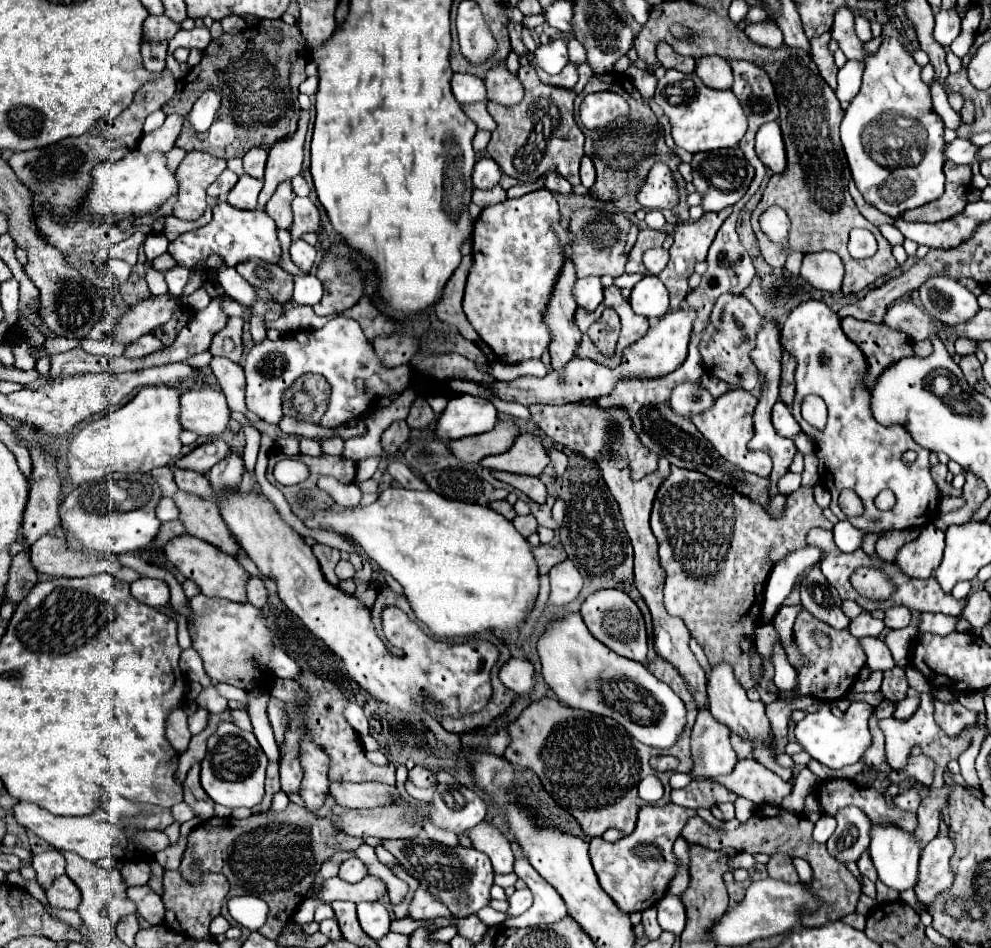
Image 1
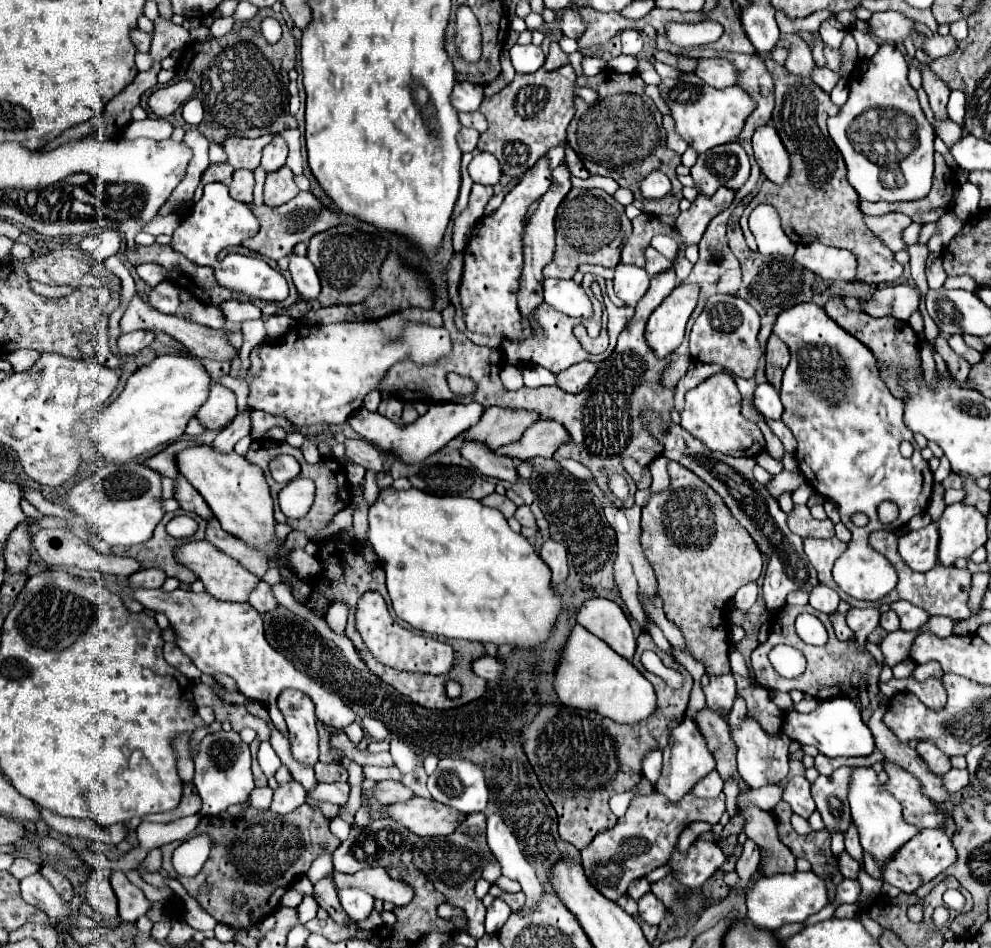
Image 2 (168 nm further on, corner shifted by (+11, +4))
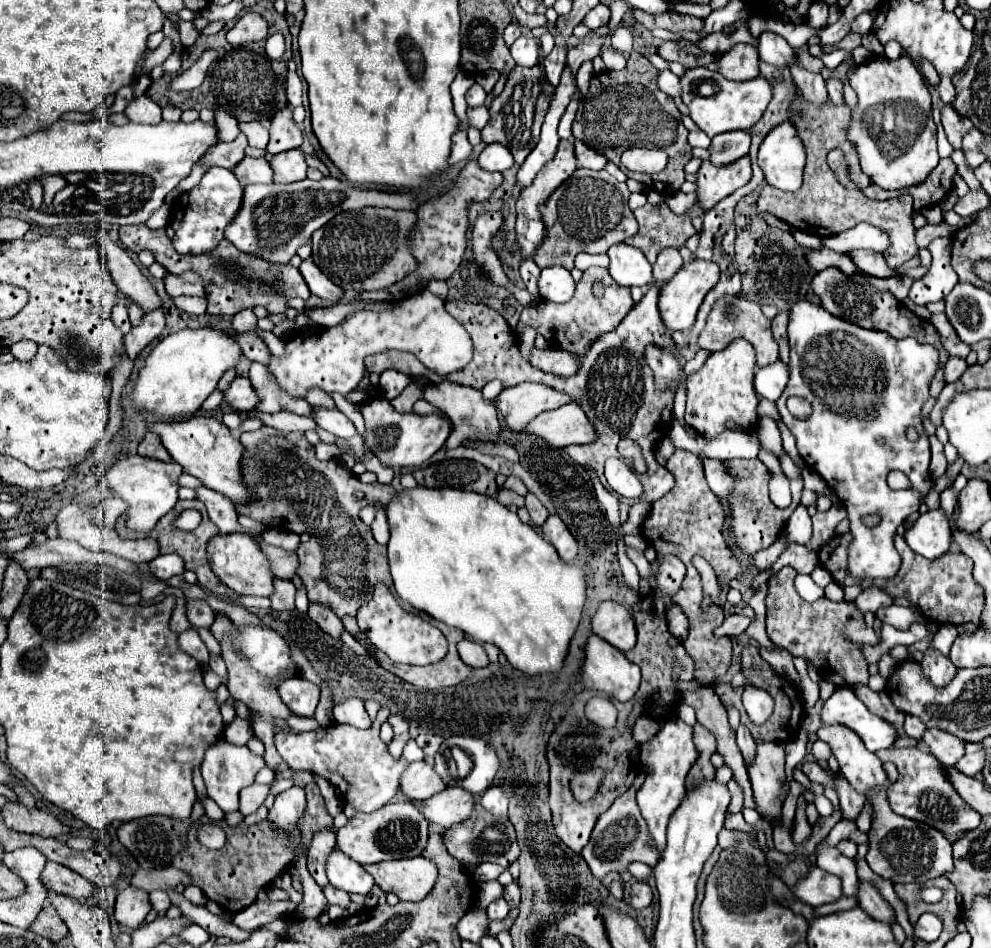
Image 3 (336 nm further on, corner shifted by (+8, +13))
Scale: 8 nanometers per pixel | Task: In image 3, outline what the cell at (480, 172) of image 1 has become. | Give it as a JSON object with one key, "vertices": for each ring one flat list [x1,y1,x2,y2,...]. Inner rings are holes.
{"vertices":[[494,142,494,144,488,144,482,150,482,154,478,158,478,164,484,170,490,170,490,172,504,172,504,170,512,168,514,158,512,158,512,152,504,144]]}

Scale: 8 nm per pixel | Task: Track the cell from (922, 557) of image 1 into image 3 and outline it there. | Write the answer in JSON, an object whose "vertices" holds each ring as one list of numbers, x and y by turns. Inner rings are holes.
{"vertices":[[930,510,926,514,922,514,916,524,906,530,904,534,908,546,922,554,924,558,938,558,942,554,948,552,950,542,952,542,952,534,950,534,950,522,944,510]]}

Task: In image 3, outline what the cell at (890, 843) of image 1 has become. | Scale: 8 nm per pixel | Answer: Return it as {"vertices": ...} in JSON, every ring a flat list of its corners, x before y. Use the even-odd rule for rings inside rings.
{"vertices":[[832,724,822,726,817,731,817,737,830,746,840,764,840,772,848,778,854,790,868,794,868,790,874,790,876,786,882,786,884,790,890,786,888,776,882,770,882,762,876,754,866,750,854,730,842,724]]}

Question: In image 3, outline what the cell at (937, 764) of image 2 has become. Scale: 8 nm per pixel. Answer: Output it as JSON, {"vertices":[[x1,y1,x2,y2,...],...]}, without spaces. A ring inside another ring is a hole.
{"vertices":[[928,728,922,736,922,742,930,748,930,752,944,764,944,766,954,766,962,756,966,742,962,742,958,736,948,734,938,728]]}

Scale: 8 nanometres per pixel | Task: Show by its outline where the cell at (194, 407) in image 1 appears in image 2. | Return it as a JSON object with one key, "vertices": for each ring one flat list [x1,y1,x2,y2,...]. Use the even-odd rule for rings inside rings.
{"vertices":[[211,383,209,387,209,397,201,405,201,409,195,413,199,423,205,429,223,429,227,423,231,423,237,415,237,403,235,403,235,393,223,385]]}

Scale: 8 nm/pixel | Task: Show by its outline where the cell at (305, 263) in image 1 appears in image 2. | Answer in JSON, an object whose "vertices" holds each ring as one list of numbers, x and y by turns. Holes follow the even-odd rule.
{"vertices":[[291,253,289,255,289,273,293,277,297,291,303,295,303,299,313,301,319,295,319,291,321,291,319,275,307,257]]}

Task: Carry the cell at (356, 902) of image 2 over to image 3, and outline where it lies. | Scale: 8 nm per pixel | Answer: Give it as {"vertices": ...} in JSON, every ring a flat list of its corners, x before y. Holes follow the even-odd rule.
{"vertices":[[334,848,328,854,326,860,326,874,330,884,336,888,342,888,344,892,358,892,368,894,374,886,374,878,352,858,346,858,346,854,340,848]]}

